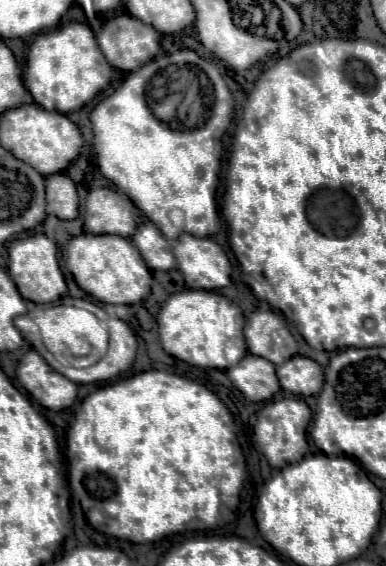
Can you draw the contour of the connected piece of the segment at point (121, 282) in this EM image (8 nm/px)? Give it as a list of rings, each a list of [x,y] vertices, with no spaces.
[[[74,236],[66,250],[66,268],[84,292],[104,304],[136,304],[150,294],[152,272],[144,264],[138,248],[122,236]]]

